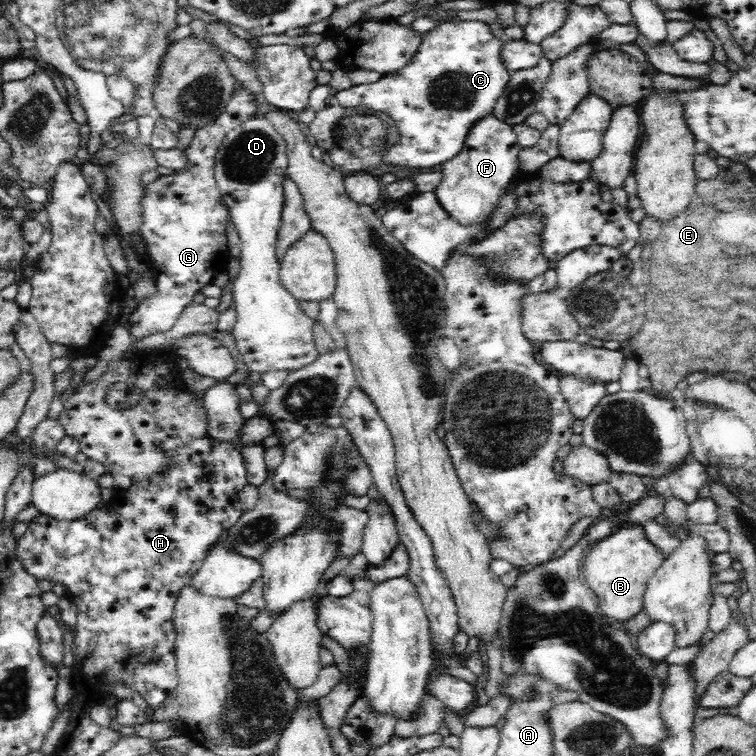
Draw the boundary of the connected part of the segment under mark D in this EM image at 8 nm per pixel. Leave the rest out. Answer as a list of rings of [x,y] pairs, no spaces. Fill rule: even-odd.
[[[254,115],[239,127],[226,133],[214,160],[214,177],[222,193],[222,200],[228,207],[230,219],[235,224],[242,241],[241,255],[238,258],[241,269],[230,284],[237,314],[237,321],[231,333],[246,366],[249,370],[260,374],[272,370],[291,371],[304,368],[306,364],[314,362],[319,355],[312,331],[315,322],[299,307],[299,300],[282,286],[279,279],[281,261],[276,258],[275,246],[284,206],[282,180],[289,173],[287,155],[287,144],[283,136],[265,116]]]

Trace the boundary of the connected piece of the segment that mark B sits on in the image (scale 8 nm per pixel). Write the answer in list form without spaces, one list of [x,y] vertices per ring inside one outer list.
[[[622,526],[606,539],[589,546],[583,560],[584,581],[595,593],[601,614],[618,625],[642,610],[648,582],[665,558],[662,551],[647,539],[643,528]]]

